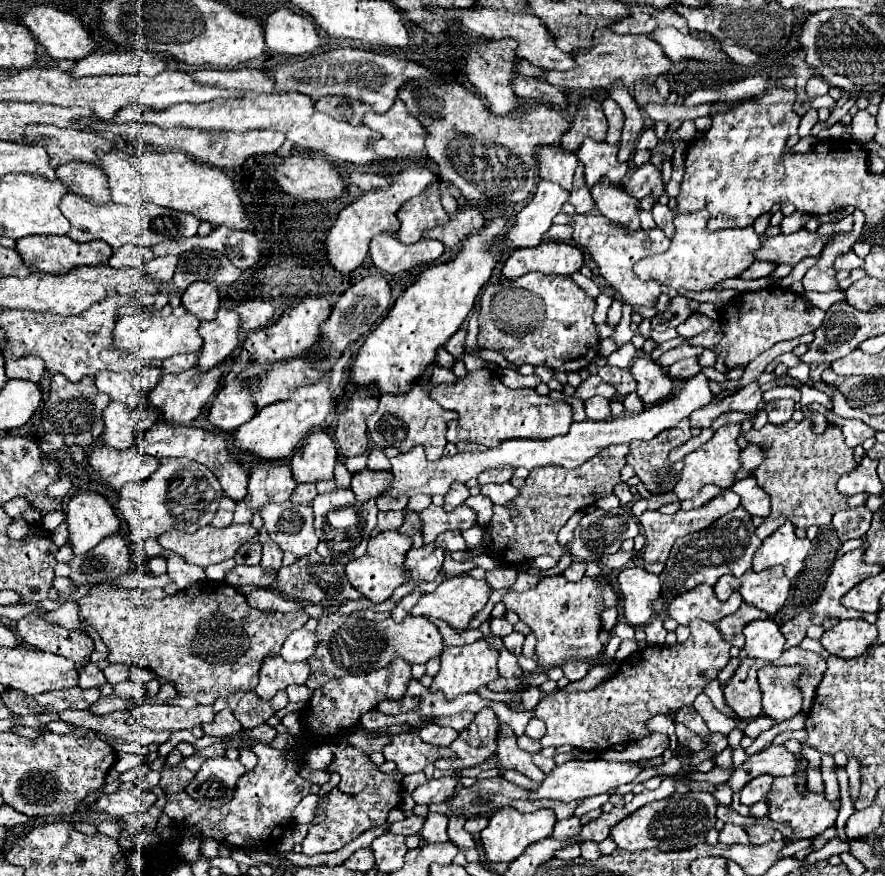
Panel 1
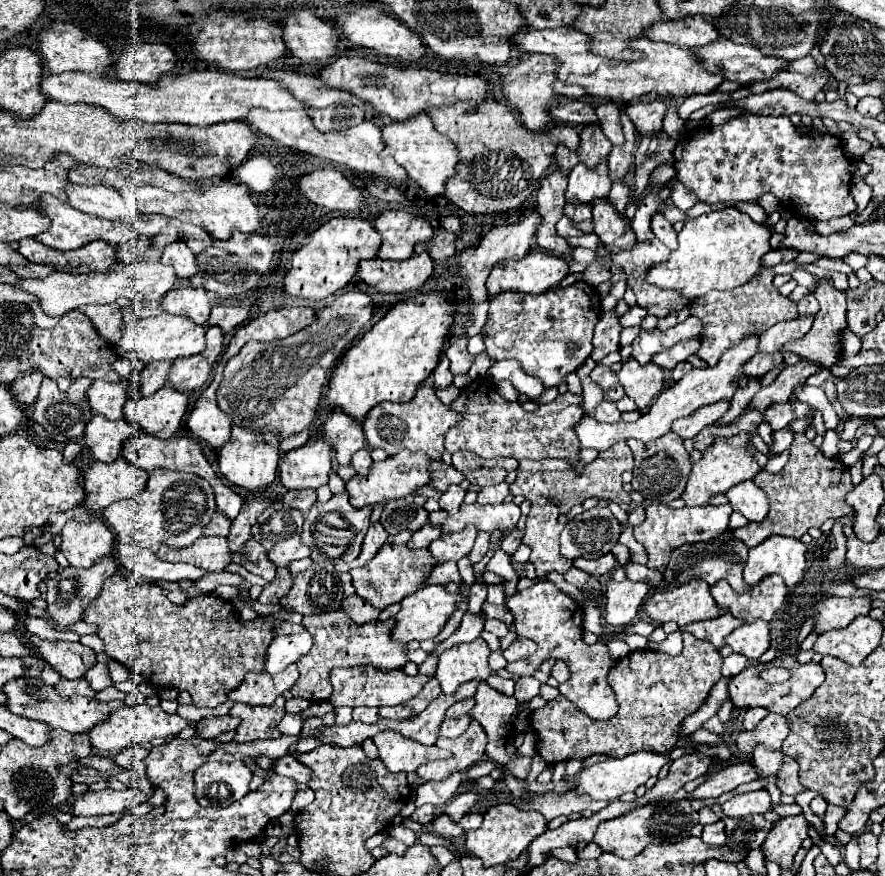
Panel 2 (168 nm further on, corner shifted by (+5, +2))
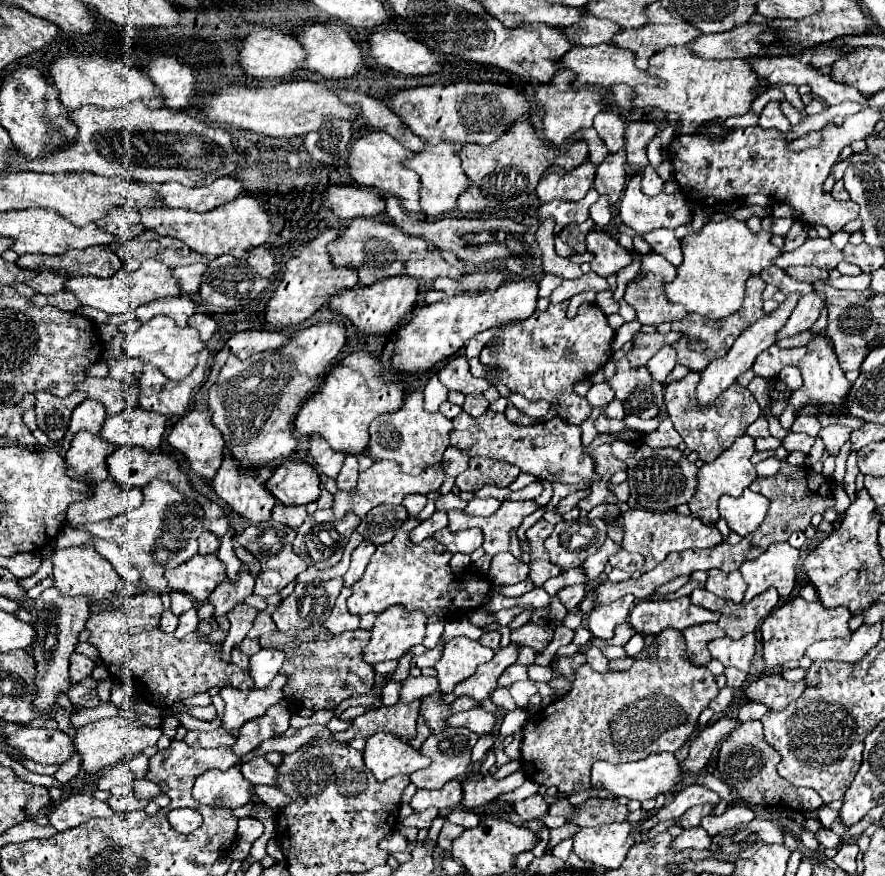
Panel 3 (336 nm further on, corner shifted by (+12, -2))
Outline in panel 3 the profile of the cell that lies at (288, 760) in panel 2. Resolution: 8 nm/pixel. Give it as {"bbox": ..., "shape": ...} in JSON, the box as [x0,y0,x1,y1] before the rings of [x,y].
{"bbox":[241,756,277,784],"shape":[[[253,756],[251,760],[241,764],[241,772],[245,776],[245,780],[249,780],[251,784],[275,784],[277,778],[277,768],[271,766],[263,756]]]}

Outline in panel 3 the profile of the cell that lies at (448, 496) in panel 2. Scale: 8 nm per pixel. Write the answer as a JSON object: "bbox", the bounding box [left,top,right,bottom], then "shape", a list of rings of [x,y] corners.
{"bbox":[435,492,467,510],"shape":[[[449,492],[449,494],[445,494],[445,496],[439,496],[437,500],[435,500],[435,506],[439,508],[439,510],[463,510],[465,506],[467,506],[467,502],[465,500],[461,500],[459,498],[459,494],[453,494],[453,492]]]}

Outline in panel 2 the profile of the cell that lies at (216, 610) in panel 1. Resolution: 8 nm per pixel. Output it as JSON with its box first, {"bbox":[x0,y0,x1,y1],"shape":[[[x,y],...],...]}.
{"bbox":[82,574,282,708],"shape":[[[114,574],[106,578],[98,598],[94,598],[94,602],[84,608],[82,620],[98,628],[98,636],[106,644],[104,652],[112,660],[130,666],[130,670],[140,676],[148,676],[150,684],[156,688],[186,690],[192,696],[194,706],[198,708],[216,708],[218,704],[228,700],[228,694],[242,684],[248,672],[262,672],[266,668],[266,650],[276,638],[274,628],[282,624],[280,618],[254,618],[244,622],[242,618],[238,618],[234,604],[216,594],[196,596],[180,606],[172,604],[164,596],[160,586],[156,586],[154,582],[146,582],[136,574]]]}

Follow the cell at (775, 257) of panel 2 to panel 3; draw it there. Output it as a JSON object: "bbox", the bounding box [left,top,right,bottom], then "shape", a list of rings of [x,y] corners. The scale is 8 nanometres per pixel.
{"bbox":[775,238,843,270],"shape":[[[807,238],[803,246],[799,246],[793,252],[783,252],[779,258],[775,258],[775,266],[779,268],[789,268],[789,266],[799,266],[799,264],[811,264],[823,270],[835,268],[843,260],[843,252],[833,246],[831,240],[823,238]]]}

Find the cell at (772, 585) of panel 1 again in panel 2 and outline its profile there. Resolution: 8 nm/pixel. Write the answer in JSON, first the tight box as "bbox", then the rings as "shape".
{"bbox":[710,574,788,622],"shape":[[[770,574],[764,576],[756,586],[750,586],[748,592],[744,594],[732,590],[728,582],[716,582],[714,586],[710,586],[710,592],[718,606],[732,612],[736,618],[754,622],[758,618],[762,620],[774,618],[774,614],[784,604],[788,586],[778,574]]]}

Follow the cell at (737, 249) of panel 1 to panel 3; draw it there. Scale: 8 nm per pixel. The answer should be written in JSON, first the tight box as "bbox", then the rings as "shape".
{"bbox":[665,218,781,320],"shape":[[[735,218],[707,222],[701,232],[693,232],[681,242],[685,260],[677,268],[675,282],[665,286],[667,298],[675,304],[683,304],[689,312],[713,320],[735,314],[743,302],[747,278],[759,274],[763,268],[769,268],[781,254],[781,250],[771,244],[771,236],[773,234],[765,230],[753,234],[745,222]]]}

